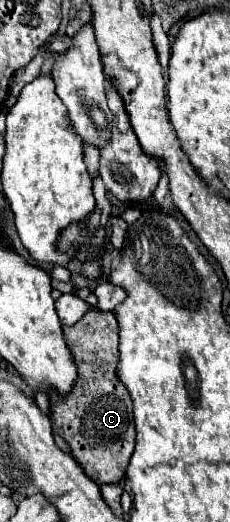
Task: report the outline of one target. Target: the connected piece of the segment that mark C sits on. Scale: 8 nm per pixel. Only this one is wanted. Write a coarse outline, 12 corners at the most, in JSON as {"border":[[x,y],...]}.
{"border":[[88,311],[64,337],[78,365],[52,429],[86,475],[120,483],[134,451],[118,323]]}

